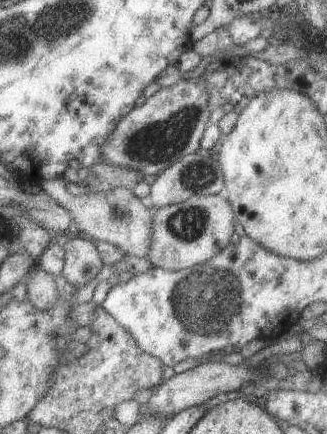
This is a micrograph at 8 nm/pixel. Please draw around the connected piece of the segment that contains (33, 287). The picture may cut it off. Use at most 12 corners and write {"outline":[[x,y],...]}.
{"outline":[[36,270],[25,281],[28,300],[48,311],[58,304],[56,277]]}

